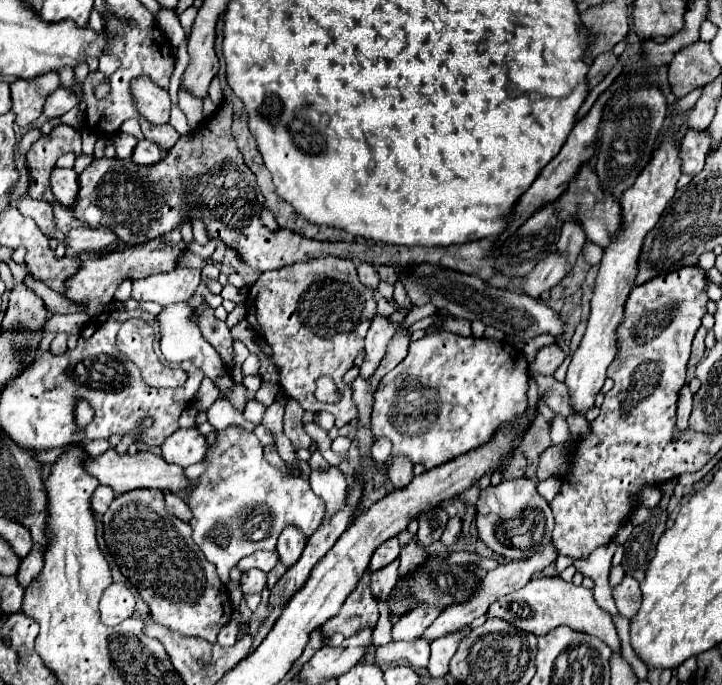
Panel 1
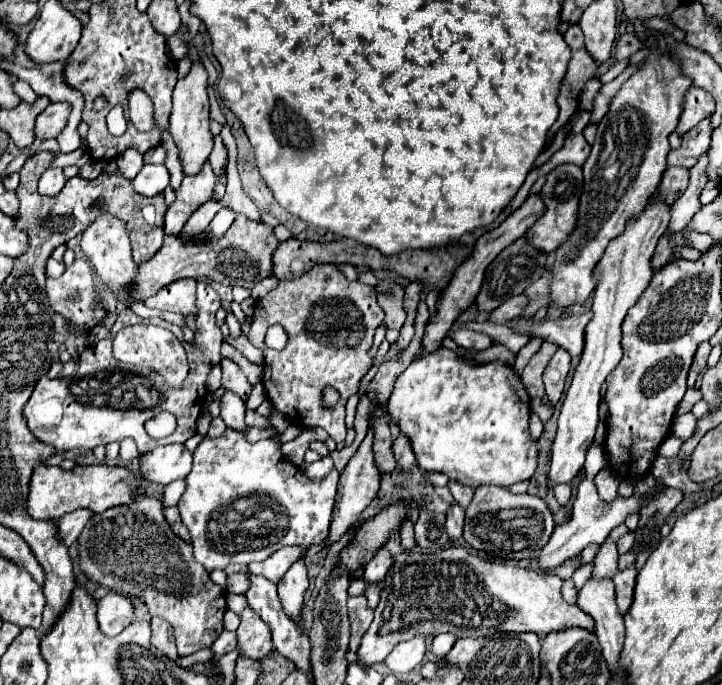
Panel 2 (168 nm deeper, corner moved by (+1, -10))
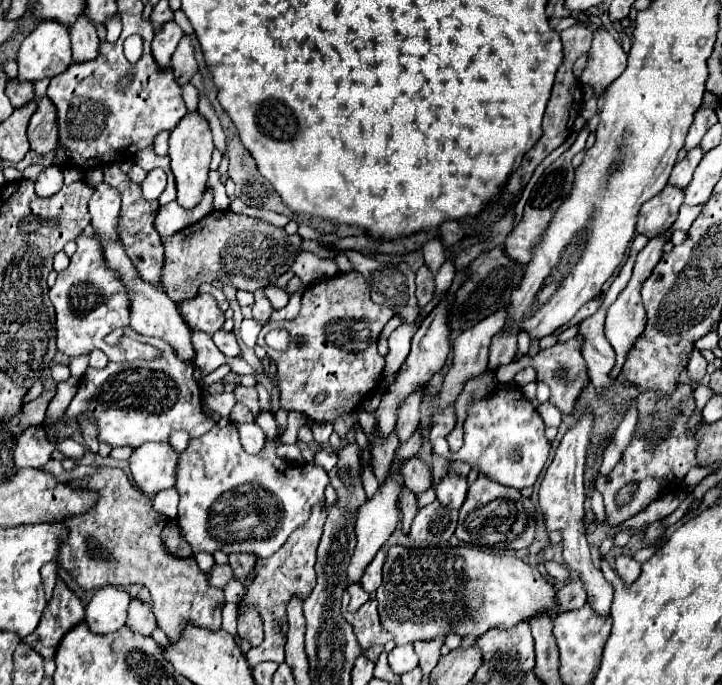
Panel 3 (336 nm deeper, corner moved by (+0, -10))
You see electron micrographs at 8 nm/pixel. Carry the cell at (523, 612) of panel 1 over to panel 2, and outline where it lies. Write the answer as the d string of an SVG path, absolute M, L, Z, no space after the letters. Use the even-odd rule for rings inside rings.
M448 547L442 551L402 551L394 557L390 571L386 573L384 587L380 591L380 603L374 611L374 621L366 635L362 637L362 645L358 649L360 665L374 665L384 661L386 655L406 639L414 635L436 637L440 633L452 633L458 639L462 637L482 637L486 631L504 631L504 633L522 633L532 631L540 637L560 631L566 627L584 627L594 629L594 619L586 615L578 605L570 605L564 601L560 593L562 579L544 571L522 569L514 562L496 558L481 551L470 551L466 547Z

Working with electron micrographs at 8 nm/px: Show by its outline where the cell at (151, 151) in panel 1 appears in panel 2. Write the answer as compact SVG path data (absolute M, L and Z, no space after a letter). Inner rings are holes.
M144 165L132 183L140 195L154 197L166 189L168 171L164 165Z

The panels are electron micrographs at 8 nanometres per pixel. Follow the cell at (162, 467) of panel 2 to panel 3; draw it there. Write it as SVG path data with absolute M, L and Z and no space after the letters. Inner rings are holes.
M145 443L129 457L135 485L145 495L155 495L175 485L179 453L169 443Z

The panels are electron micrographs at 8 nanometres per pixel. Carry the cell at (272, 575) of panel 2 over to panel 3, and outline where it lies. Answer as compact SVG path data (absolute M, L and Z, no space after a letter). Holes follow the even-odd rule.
M317 507L311 513L311 519L301 527L301 531L295 531L295 535L291 535L291 539L287 539L287 543L275 555L267 557L267 559L259 559L255 563L255 579L247 587L242 603L245 609L255 607L259 611L263 629L265 629L265 639L259 647L251 647L245 653L245 659L251 667L261 661L283 663L283 659L285 659L285 633L287 633L285 607L293 593L297 593L301 599L305 599L305 595L309 595L311 589L315 587L315 569L313 567L315 567L315 559L317 559L317 545L319 545L321 533L323 533L325 517L327 517L325 507Z

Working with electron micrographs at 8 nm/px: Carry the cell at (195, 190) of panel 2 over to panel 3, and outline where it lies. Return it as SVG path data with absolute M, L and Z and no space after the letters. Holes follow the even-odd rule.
M211 187L205 189L201 201L193 207L193 209L183 209L177 201L171 201L167 205L163 205L155 217L155 229L161 237L169 237L177 231L181 231L183 227L189 227L193 223L197 223L199 219L203 219L205 215L209 215L213 209L213 197L215 191Z

